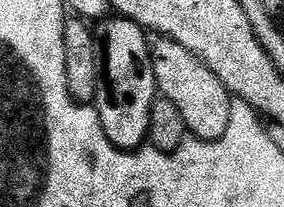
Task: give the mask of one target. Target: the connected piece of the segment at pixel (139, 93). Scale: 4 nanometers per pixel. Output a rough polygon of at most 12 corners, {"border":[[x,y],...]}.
{"border":[[135,20],[98,32],[94,107],[112,145],[149,139],[158,99],[150,40]]}

